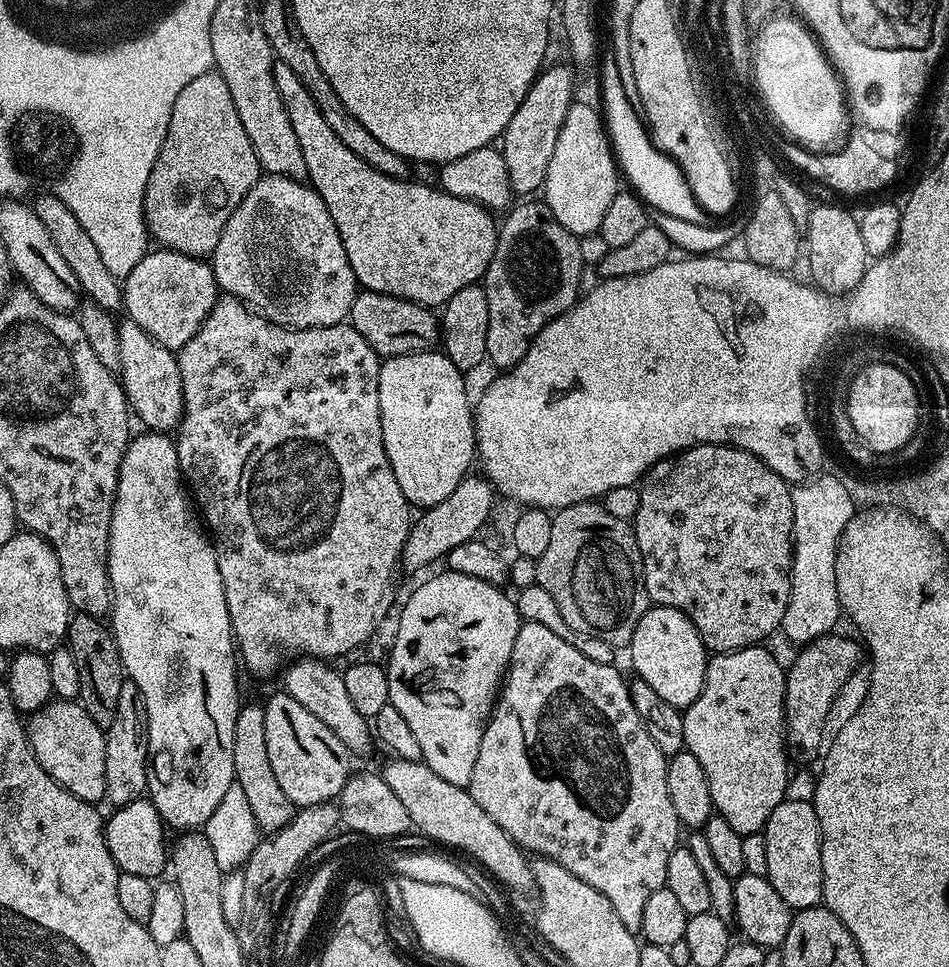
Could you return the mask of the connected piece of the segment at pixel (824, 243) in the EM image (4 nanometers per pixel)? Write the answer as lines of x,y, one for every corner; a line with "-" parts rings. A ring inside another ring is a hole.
818,204
813,207
804,230
806,260
808,256
813,283
828,295
847,295
855,289
870,260
863,245
859,219
840,206

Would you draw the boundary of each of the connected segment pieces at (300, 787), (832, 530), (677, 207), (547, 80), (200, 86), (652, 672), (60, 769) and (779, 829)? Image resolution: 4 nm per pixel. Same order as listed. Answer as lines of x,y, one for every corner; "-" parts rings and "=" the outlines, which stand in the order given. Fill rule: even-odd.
277,690
263,707
266,747
270,756
271,769
274,770
274,775
278,778
278,783
282,786
282,791
289,802
297,809
301,809
335,801
346,786
348,777
354,771
353,753
342,742
342,738
338,738
338,734
334,734
334,730
330,730
330,726
326,726
326,722
322,722
314,714
310,714
310,710
306,710
306,706
294,702
294,698
290,698
288,693
283,690
=
821,474
792,488
792,589
780,628
785,638
795,646
829,635
840,616
842,620
835,585
836,547
844,520
847,520
848,512
852,512
852,504
848,504
848,496
844,496
848,487
845,481
=
608,54
599,61
600,68
600,88
604,91
604,108
602,104
602,119
606,125
606,131
609,141
612,145
612,151
618,161
619,167
628,175
631,187
637,196
644,201
649,209
656,212
665,212
666,214
674,214
674,218
683,218
686,222
694,222
694,226
706,226
707,228
717,227
717,217
707,213
700,207
700,203
694,198
694,194
690,190
690,186
686,182
686,178
680,172
676,161
664,155
659,148
652,142
651,135
646,127
645,121
642,119
641,113
634,110
634,106
630,106
630,102
626,98
626,90
622,90
622,78
618,78
618,66
614,62
612,55
=
564,64
545,67
530,86
526,98
522,98
522,106
514,110
514,118
506,126
502,137
502,151
506,162
506,174
510,174
510,186
513,193
520,198
528,198
531,192
539,193
544,187
546,166
550,166
550,157
554,154
558,134
562,130
562,122
566,122
566,114
574,103
572,91
576,88
576,76
=
218,71
198,74
174,102
162,150
144,191
144,226
161,249
211,257
230,214
262,178
262,169
234,110
230,86
=
649,607
634,630
630,651
635,675
652,687
665,702
670,702
670,706
683,710
696,701
704,685
710,656
698,630
686,614
673,608
=
52,698
27,717
26,731
34,758
38,758
42,770
46,770
54,782
91,804
99,805
105,799
106,732
86,714
83,704
=
785,798
781,804
774,806
774,814
770,814
763,834
770,886
778,890
782,902
786,902
789,908
799,910
817,907
824,899
822,842
815,806
807,799
792,799

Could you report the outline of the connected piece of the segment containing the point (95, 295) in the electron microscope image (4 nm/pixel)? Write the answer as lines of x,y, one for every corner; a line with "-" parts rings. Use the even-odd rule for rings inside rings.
40,195
35,197
37,200
31,201
32,208
38,214
38,219
46,225
46,231
54,241
54,246
62,254
66,266
74,270
74,278
81,293
102,310
113,314
119,313
124,307
124,290
118,277
110,274
110,270
106,270
106,262
102,262
102,254
98,254
98,246
94,246
94,238
90,238
86,230
82,230
82,222
74,218
72,211
57,196

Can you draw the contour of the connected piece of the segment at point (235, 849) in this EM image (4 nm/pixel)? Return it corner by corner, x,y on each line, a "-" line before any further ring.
235,783
230,786
230,790
226,790
222,802
218,802
218,810
214,810
214,814
210,814
202,831
204,837
210,842
210,847
214,850
214,858
218,862
218,866
227,874
222,886
222,914
226,914
228,924
235,926
239,924
242,914
242,894
246,894
244,873
240,869
243,869
258,843
258,827
242,786

